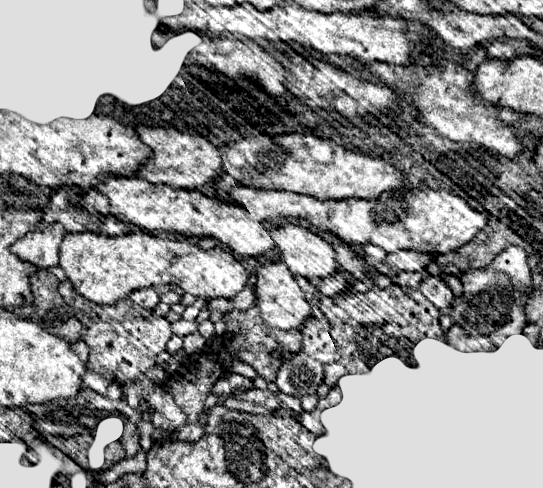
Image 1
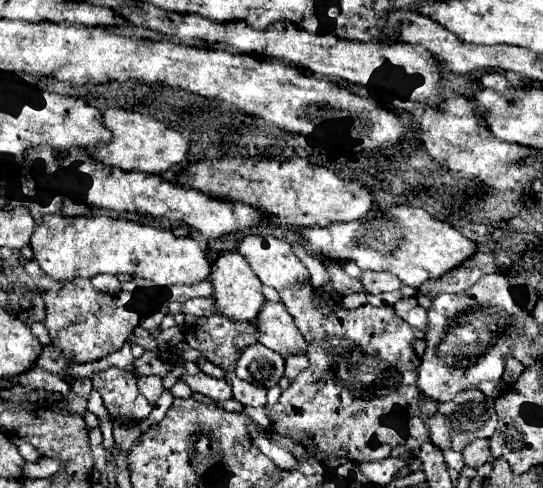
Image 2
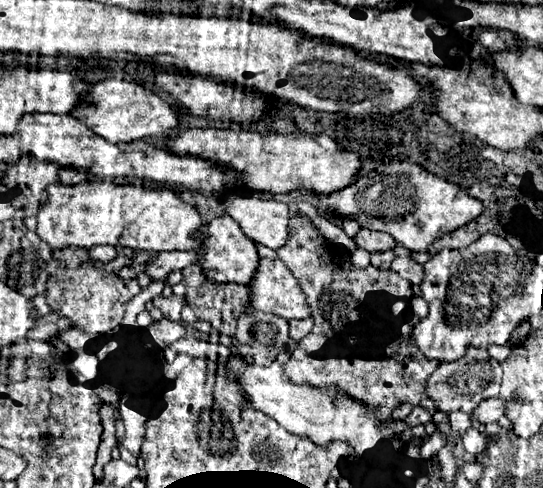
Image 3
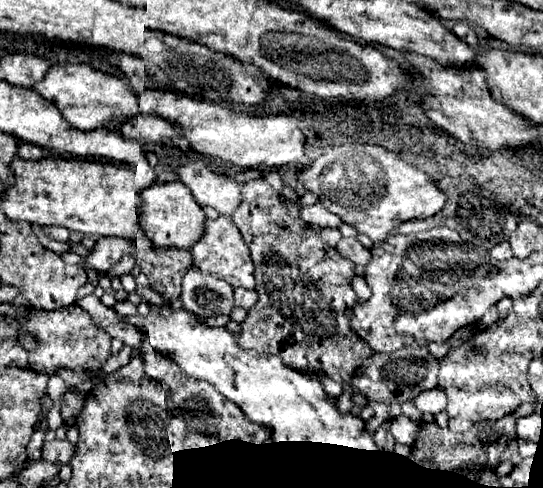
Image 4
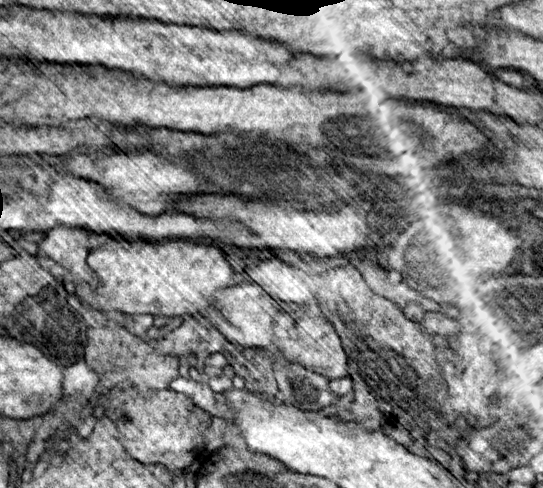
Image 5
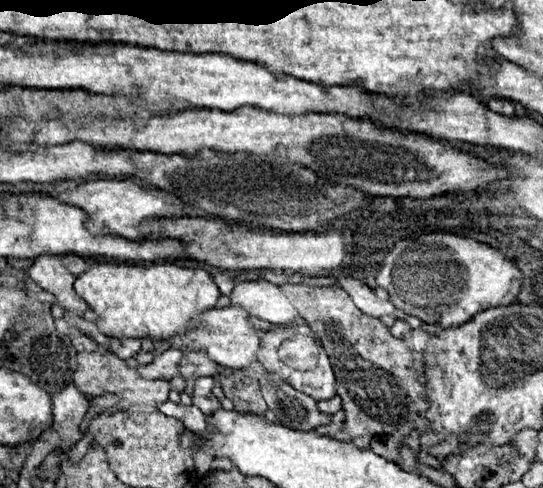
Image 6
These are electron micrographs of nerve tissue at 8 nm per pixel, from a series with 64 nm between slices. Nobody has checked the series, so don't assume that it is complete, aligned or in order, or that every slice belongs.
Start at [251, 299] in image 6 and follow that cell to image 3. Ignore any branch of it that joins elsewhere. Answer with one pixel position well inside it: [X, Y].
[268, 222]

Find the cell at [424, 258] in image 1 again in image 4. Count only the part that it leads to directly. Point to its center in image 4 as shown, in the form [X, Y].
[317, 215]

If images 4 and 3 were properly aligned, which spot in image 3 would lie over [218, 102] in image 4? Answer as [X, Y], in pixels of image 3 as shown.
[252, 135]

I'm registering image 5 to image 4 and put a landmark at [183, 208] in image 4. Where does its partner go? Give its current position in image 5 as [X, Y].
[269, 307]

